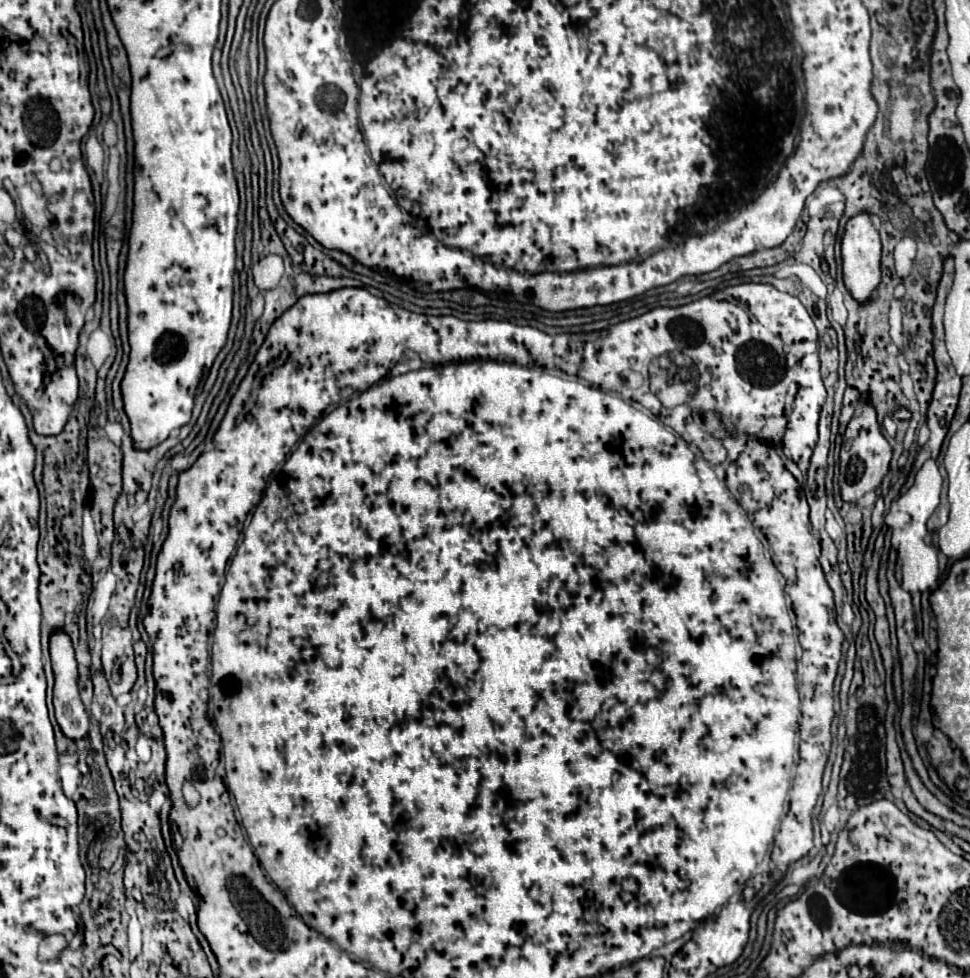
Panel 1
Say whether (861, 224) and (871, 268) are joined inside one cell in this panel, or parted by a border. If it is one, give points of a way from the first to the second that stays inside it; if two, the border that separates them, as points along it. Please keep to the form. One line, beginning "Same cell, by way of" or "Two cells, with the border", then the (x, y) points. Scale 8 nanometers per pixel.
Same cell, by way of (864, 246)

